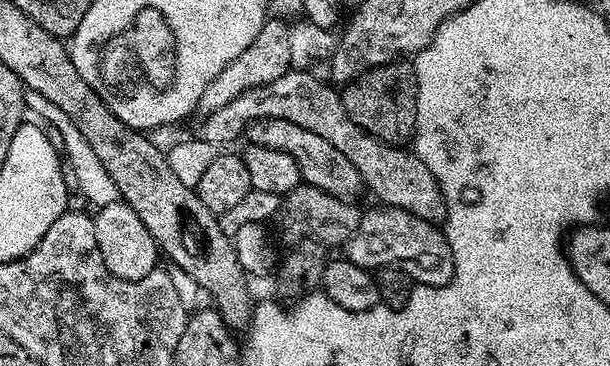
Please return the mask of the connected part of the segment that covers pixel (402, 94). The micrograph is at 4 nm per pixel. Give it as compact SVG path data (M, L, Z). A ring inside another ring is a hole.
M409 61L389 62L366 70L359 78L345 83L340 93L346 115L376 140L402 148L413 139L414 128L418 125L418 85Z

